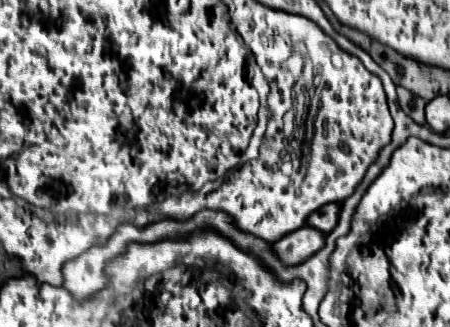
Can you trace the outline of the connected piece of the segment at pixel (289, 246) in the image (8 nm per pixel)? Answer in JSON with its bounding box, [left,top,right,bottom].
[273,226,325,264]

